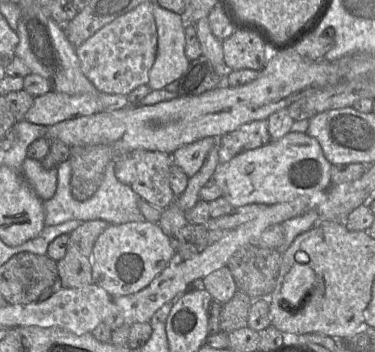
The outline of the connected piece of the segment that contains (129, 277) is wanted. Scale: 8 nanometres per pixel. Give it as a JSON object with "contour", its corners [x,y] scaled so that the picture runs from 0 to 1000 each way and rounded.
{"contour":[[[381,625],[293,636],[261,670],[245,710],[248,804],[275,818],[301,844],[357,835],[397,810],[464,739],[469,739],[469,713],[421,634]]]}

